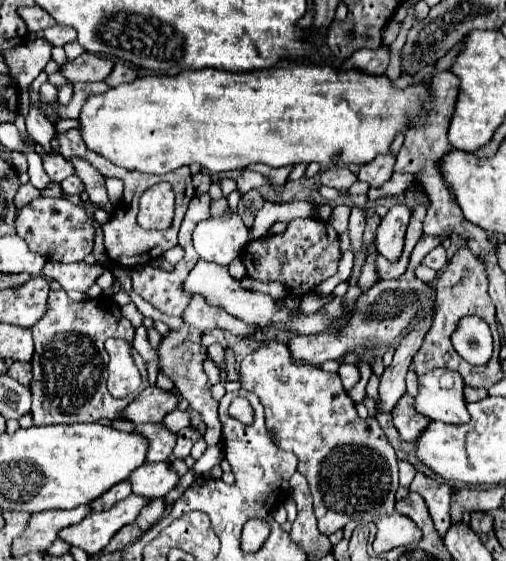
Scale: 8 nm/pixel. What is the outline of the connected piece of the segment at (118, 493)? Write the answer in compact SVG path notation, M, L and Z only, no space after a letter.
M126 479L126 481L118 483L118 485L114 485L110 491L106 491L106 495L104 495L104 497L94 499L94 503L92 503L90 507L92 507L94 511L108 509L108 507L112 507L114 503L118 503L118 501L126 499L130 493L132 493L132 485L130 485L130 479Z

